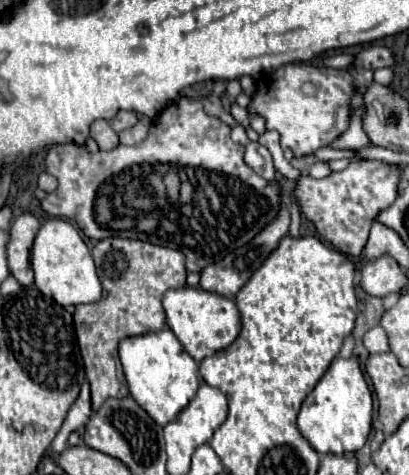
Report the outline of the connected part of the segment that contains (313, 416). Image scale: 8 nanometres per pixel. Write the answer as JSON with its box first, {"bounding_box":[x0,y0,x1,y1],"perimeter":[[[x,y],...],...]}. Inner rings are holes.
{"bounding_box":[298,357,372,455],"perimeter":[[[336,357],[298,413],[298,431],[320,455],[350,455],[364,447],[372,429],[372,395],[358,359]]]}

